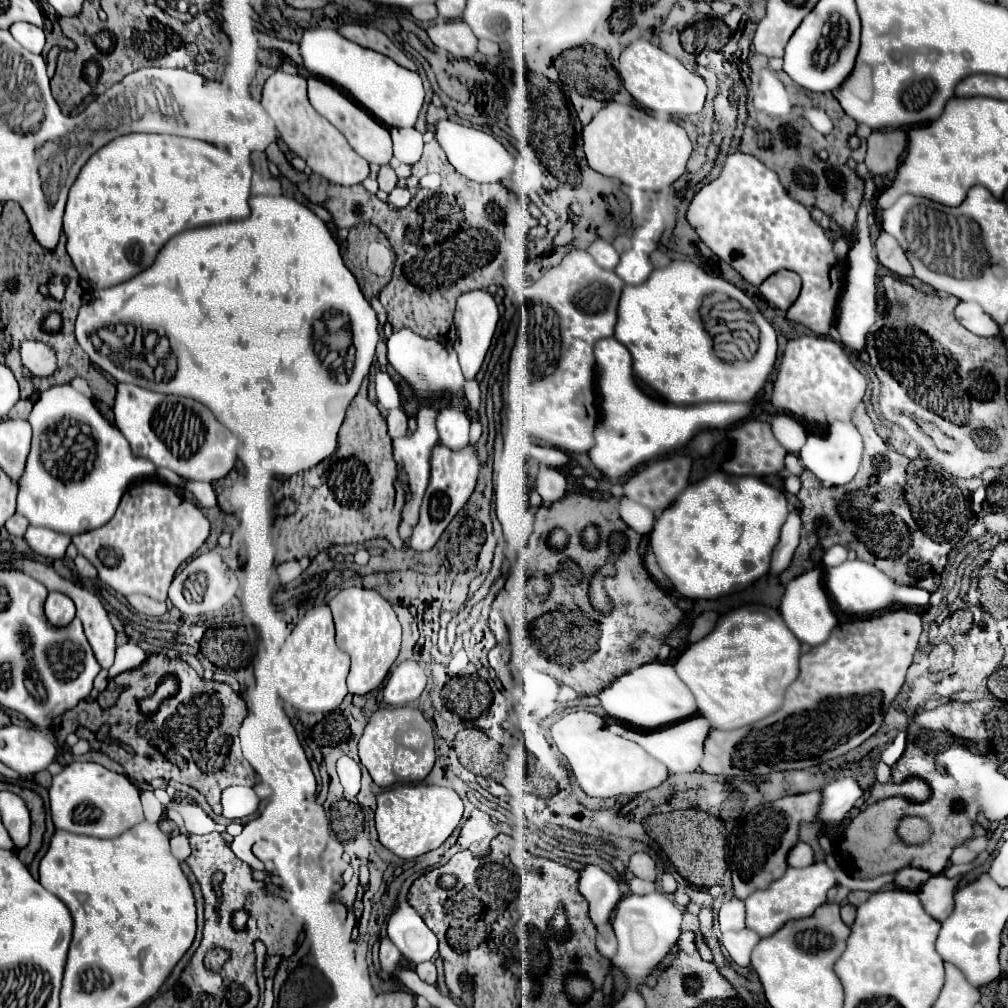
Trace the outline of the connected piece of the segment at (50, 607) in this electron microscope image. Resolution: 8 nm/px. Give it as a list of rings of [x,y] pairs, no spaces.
[[[49,592],[45,600],[45,616],[53,626],[67,626],[75,618],[75,604],[61,592]]]

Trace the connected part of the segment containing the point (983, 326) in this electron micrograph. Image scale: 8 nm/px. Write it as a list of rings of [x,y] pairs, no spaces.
[[[959,302],[957,308],[955,308],[955,318],[957,318],[969,332],[973,332],[973,334],[977,334],[977,336],[985,336],[985,338],[1001,336],[1001,330],[999,330],[997,322],[993,322],[991,316],[987,316],[979,304]]]

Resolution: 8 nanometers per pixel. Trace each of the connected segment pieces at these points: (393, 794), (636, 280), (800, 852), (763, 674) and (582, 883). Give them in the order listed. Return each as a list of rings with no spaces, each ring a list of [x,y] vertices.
[[[401,784],[377,794],[375,822],[379,842],[395,856],[411,860],[439,848],[457,828],[463,816],[463,802],[451,788],[427,784]]]
[[[627,250],[621,254],[621,260],[615,268],[615,274],[625,284],[641,284],[641,280],[645,280],[645,276],[649,276],[651,270],[653,270],[653,266],[651,266],[651,260],[647,254]]]
[[[801,842],[801,844],[797,844],[797,848],[793,848],[793,852],[789,852],[789,866],[803,868],[809,864],[813,864],[813,850],[809,844]]]
[[[767,606],[737,608],[721,616],[717,620],[717,626],[705,638],[687,646],[687,650],[679,656],[675,670],[693,692],[701,716],[709,720],[711,728],[735,730],[773,714],[781,706],[787,686],[799,674],[799,654],[801,644],[793,636],[793,632],[785,628],[785,622],[781,620],[781,614],[777,610]]]
[[[585,866],[579,878],[579,892],[589,902],[589,916],[593,924],[605,924],[621,898],[619,882],[597,866]]]

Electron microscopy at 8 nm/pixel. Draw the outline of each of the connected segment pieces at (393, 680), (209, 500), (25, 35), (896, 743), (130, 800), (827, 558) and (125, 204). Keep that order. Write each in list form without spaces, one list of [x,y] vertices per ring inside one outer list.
[[[401,662],[383,688],[383,700],[391,706],[403,706],[407,702],[413,702],[421,696],[425,682],[427,676],[417,662]]]
[[[187,482],[185,486],[195,494],[195,498],[199,500],[201,506],[205,506],[205,508],[213,508],[213,506],[217,506],[215,492],[213,492],[211,484],[207,484],[207,482]]]
[[[15,22],[9,28],[9,32],[23,48],[27,48],[33,54],[41,54],[43,46],[45,46],[45,34],[41,28],[33,26],[29,22]]]
[[[899,732],[899,734],[895,736],[895,740],[893,740],[893,742],[885,748],[885,752],[881,754],[881,760],[883,760],[887,766],[893,766],[893,764],[901,758],[903,750],[905,750],[905,732]]]
[[[73,762],[65,766],[61,774],[53,776],[49,802],[55,828],[71,834],[115,838],[145,820],[137,786],[131,784],[123,774],[111,772],[95,762]]]
[[[833,546],[827,554],[823,554],[823,564],[829,568],[829,566],[835,566],[837,562],[845,562],[847,560],[847,550],[843,546]]]
[[[127,134],[127,136],[119,136],[119,138],[111,140],[109,144],[105,144],[103,148],[99,148],[85,162],[85,168],[81,168],[77,180],[73,182],[73,186],[69,190],[69,200],[67,200],[67,208],[65,208],[65,216],[63,216],[63,232],[67,236],[67,244],[65,244],[67,254],[71,256],[71,262],[77,268],[77,272],[81,274],[81,278],[89,280],[95,288],[109,288],[109,286],[121,284],[121,282],[133,278],[135,274],[143,272],[143,268],[149,268],[149,264],[153,264],[159,248],[163,248],[163,244],[169,238],[177,236],[179,232],[209,226],[209,224],[217,224],[217,222],[231,222],[231,220],[247,218],[249,216],[247,200],[249,200],[251,174],[253,174],[253,168],[251,168],[249,162],[239,162],[227,150],[221,150],[213,144],[205,144],[205,142],[189,140],[189,138],[181,138],[181,136],[169,136],[169,134]]]

